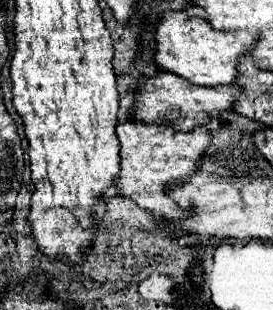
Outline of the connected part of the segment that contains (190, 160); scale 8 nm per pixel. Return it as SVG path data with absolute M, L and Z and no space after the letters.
M137 121L117 123L115 127L119 139L119 157L121 157L121 171L113 179L119 195L131 199L141 209L151 211L157 219L171 221L173 217L181 217L181 209L169 201L165 189L173 181L181 181L197 171L197 157L209 145L209 133L205 127L195 127L191 131L177 131L171 125L145 125Z

